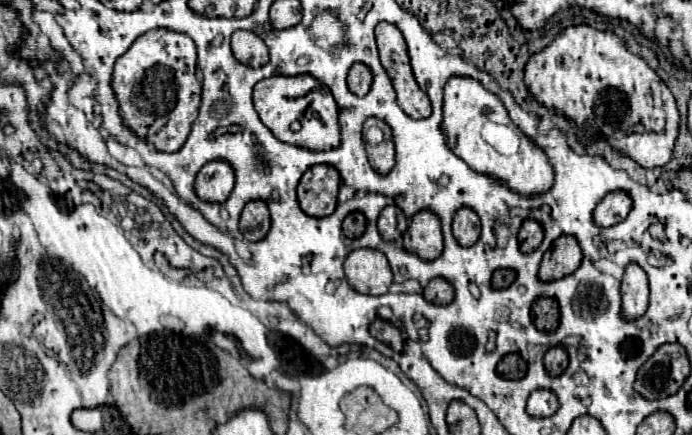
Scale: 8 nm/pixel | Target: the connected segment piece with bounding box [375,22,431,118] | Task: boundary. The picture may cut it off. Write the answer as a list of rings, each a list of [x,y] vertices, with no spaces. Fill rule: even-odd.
[[[379,22],[375,28],[375,40],[379,50],[379,60],[395,88],[397,104],[411,118],[431,116],[431,102],[415,82],[413,70],[409,66],[407,44],[399,28],[389,22]]]

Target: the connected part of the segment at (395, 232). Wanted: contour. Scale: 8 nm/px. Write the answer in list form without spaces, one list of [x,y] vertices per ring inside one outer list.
[[[387,206],[377,220],[377,228],[383,240],[395,242],[407,230],[407,218],[397,206]]]

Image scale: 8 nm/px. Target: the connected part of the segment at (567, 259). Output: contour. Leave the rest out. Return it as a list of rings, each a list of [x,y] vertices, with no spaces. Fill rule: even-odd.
[[[573,236],[557,238],[543,256],[539,280],[551,282],[575,272],[581,264],[581,258],[583,258],[581,248]]]

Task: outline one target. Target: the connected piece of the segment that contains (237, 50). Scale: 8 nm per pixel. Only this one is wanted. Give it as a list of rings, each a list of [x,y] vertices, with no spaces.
[[[237,30],[233,34],[231,50],[241,64],[247,64],[251,68],[261,68],[269,62],[269,50],[265,42],[257,34],[247,30]]]

